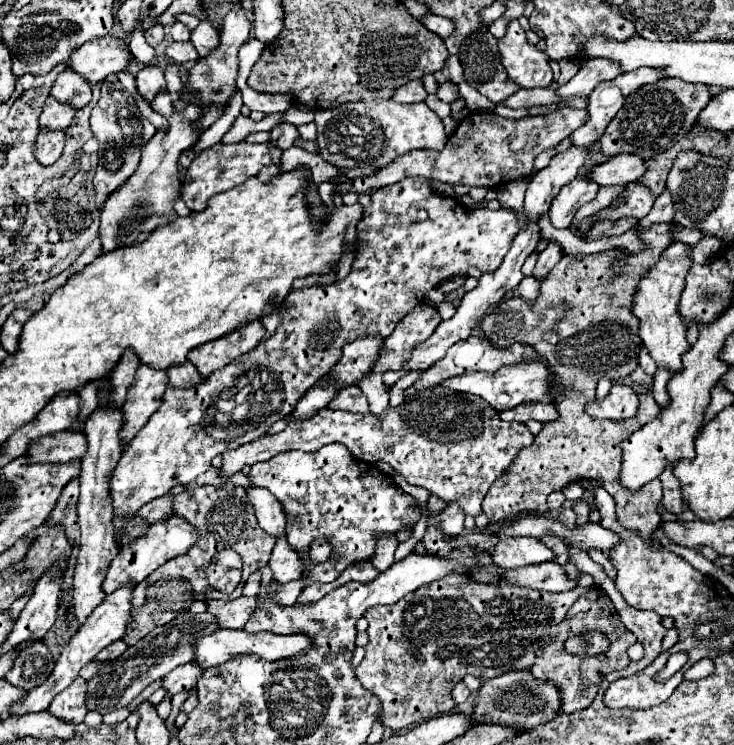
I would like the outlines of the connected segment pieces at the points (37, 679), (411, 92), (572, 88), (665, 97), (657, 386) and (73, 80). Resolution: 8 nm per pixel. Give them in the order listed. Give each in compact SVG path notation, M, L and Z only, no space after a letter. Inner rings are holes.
M36 643L28 649L24 649L16 661L12 671L6 673L6 681L12 683L14 687L20 689L34 689L38 687L44 679L50 677L54 669L54 659L52 653L48 651L48 647L44 643Z
M418 79L418 81L410 81L410 83L402 85L402 87L398 87L398 89L394 91L392 99L398 101L398 103L418 103L418 101L424 101L426 95L428 95L428 93L424 91L422 81Z
M610 59L584 61L580 65L580 71L566 85L557 89L556 95L561 100L575 95L588 96L598 83L614 79L620 73L622 73L620 65L616 65L616 61L610 61Z
M666 77L658 83L644 85L634 91L628 101L624 101L622 109L610 121L606 133L600 139L600 151L610 157L618 153L632 153L642 159L664 153L692 129L698 113L708 105L710 97L712 95L708 91L708 85L686 83L676 77Z
M658 369L656 375L654 375L654 383L652 383L652 395L658 403L658 407L668 407L668 391L666 391L666 385L668 385L668 379L672 375L668 373L668 369Z
M66 67L54 81L50 95L60 101L68 101L76 107L84 107L92 99L92 85L80 73L74 73L74 69Z

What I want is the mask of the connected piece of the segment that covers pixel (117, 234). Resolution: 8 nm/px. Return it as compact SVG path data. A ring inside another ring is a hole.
M180 113L172 115L170 127L156 131L156 135L144 147L140 165L136 173L104 203L100 217L100 243L104 253L114 251L124 245L132 245L138 233L150 233L152 229L170 223L174 215L174 201L180 195L180 179L176 179L178 155L198 141L198 133L192 121L184 119Z

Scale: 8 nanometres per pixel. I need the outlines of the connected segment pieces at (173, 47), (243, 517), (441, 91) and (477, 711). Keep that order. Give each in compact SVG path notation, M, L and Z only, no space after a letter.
M190 41L188 43L170 43L166 47L166 57L176 63L188 63L188 61L198 59L198 51Z
M212 485L186 489L184 493L176 495L174 513L196 523L196 527L200 529L200 541L196 541L196 545L192 545L186 555L174 557L172 561L164 563L158 571L154 571L148 577L150 583L154 583L158 579L168 579L168 577L182 577L182 579L192 583L192 591L196 591L196 599L202 599L202 601L224 599L224 597L236 599L236 597L242 595L242 591L234 591L232 595L222 595L220 591L216 591L208 585L206 569L208 569L212 557L218 551L224 551L224 549L236 551L242 557L242 563L244 563L244 581L248 579L250 573L264 569L268 565L268 557L274 549L276 539L270 537L264 529L260 529L260 525L254 517L254 509L252 509L252 505L246 497L244 487L232 487L230 491L226 491L226 487L212 487Z
M436 71L436 73L434 73L434 77L436 77L436 81L438 81L438 91L436 91L436 97L438 97L440 101L444 101L444 103L452 103L452 101L460 95L460 93L456 91L454 83L452 83L450 79L446 79L442 71Z
M512 671L504 673L502 677L496 677L482 685L480 695L474 703L474 721L476 723L502 723L502 725L516 725L516 729L532 729L536 725L542 725L544 721L550 721L556 717L560 709L560 697L556 697L556 689L550 685L536 685L532 681L530 671Z

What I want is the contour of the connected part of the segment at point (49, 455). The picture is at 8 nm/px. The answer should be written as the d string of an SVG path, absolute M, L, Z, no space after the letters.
M68 431L68 433L54 433L48 437L40 437L40 441L34 441L32 449L28 449L28 455L30 461L66 463L84 457L86 449L88 441L84 431Z

